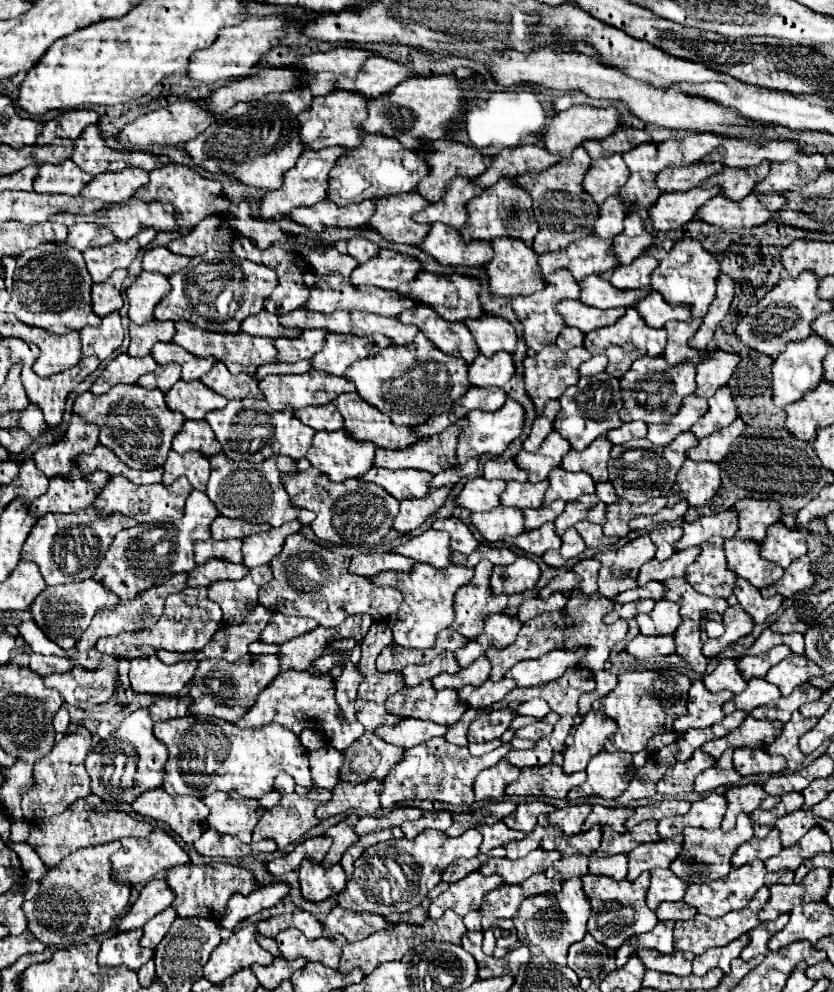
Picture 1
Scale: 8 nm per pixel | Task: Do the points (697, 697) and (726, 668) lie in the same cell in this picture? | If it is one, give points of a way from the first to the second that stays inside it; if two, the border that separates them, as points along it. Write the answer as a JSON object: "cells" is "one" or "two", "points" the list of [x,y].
{"cells":"two","points":[[702,680],[703,685],[707,688],[707,691],[710,691],[711,693],[720,693],[721,691],[727,690],[728,692],[731,692],[734,695]]}

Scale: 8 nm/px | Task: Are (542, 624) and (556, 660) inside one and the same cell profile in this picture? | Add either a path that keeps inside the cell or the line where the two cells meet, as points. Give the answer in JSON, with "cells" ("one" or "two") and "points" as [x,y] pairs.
{"cells":"two","points":[[505,678],[507,671],[510,671],[511,667],[514,667],[517,663],[524,660],[540,659],[548,652],[564,649]]}

